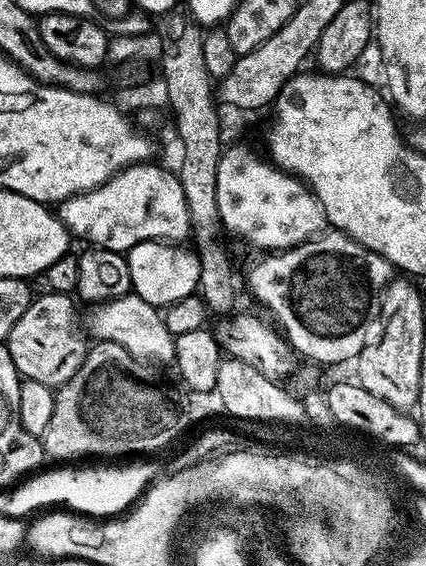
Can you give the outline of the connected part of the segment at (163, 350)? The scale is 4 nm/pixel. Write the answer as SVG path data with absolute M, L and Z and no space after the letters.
M130 292L119 299L98 304L90 312L87 324L85 320L85 328L93 336L92 339L115 342L137 359L156 363L174 361L175 337L167 330L162 313L149 302L144 302L136 293Z

